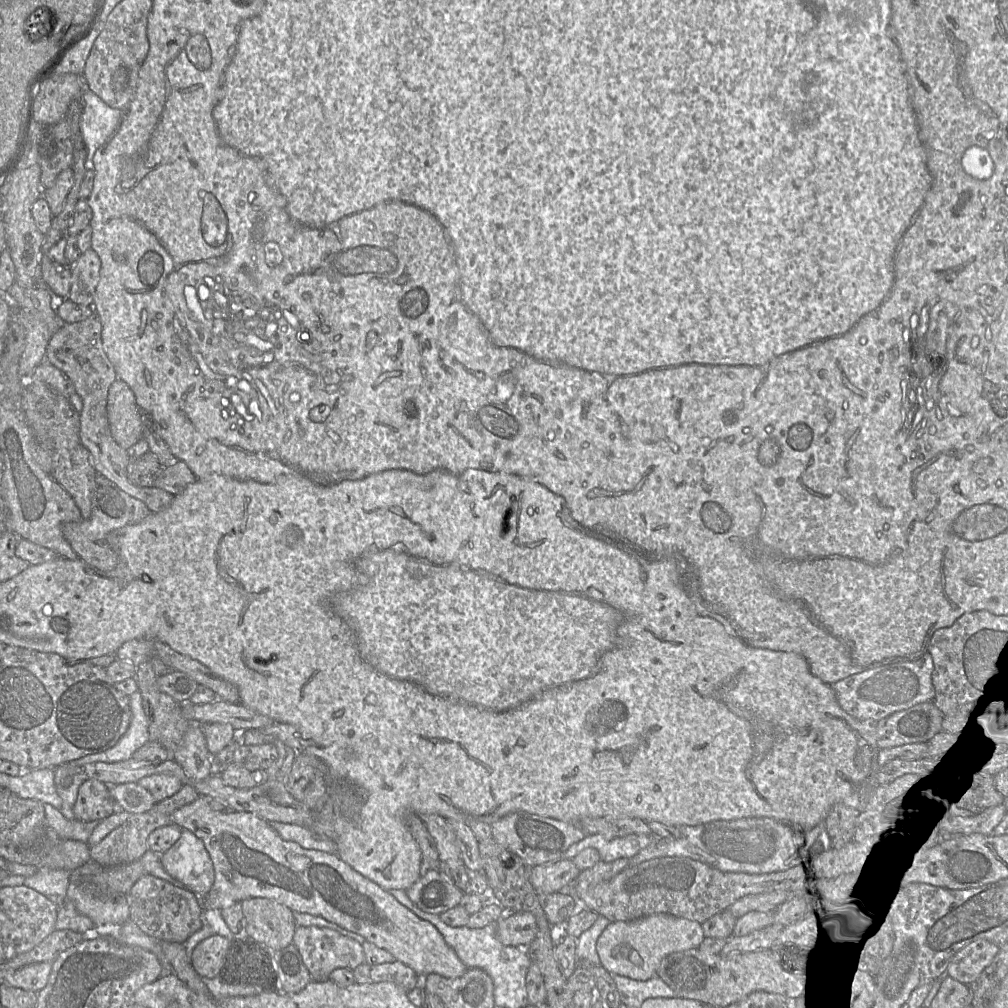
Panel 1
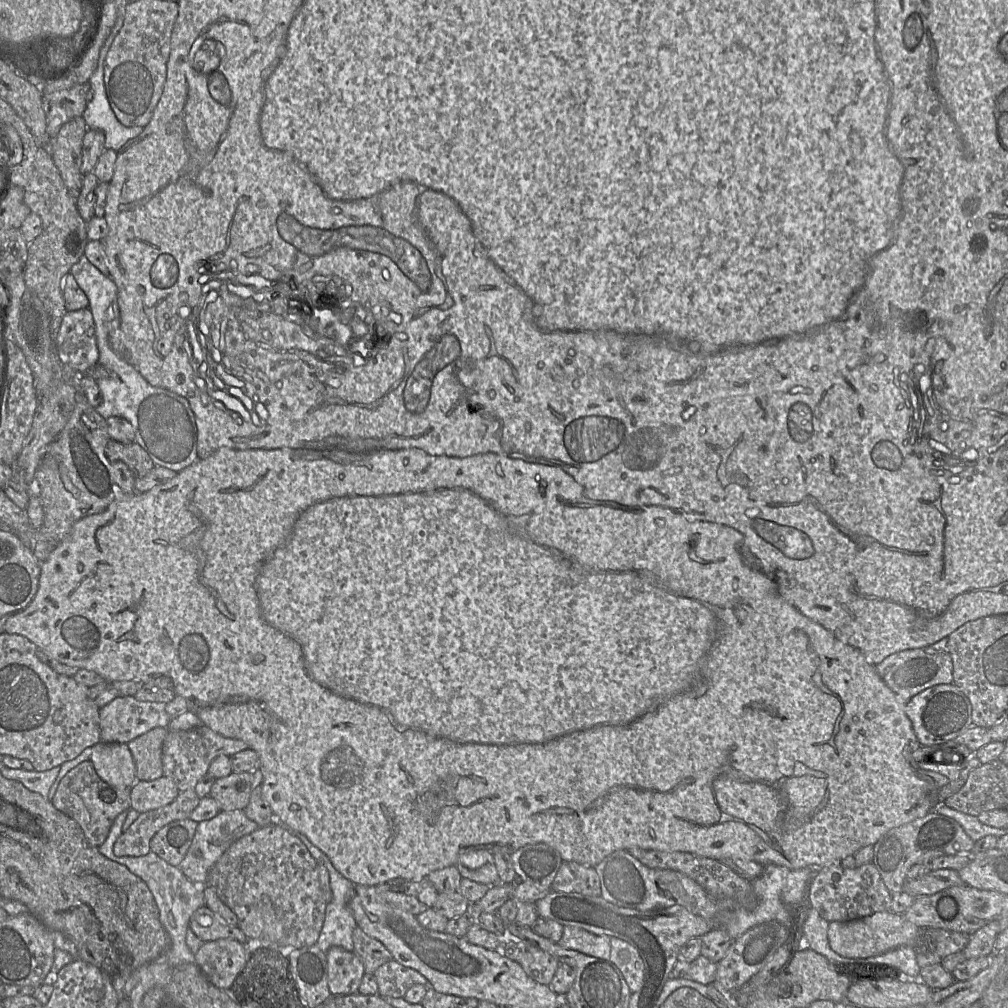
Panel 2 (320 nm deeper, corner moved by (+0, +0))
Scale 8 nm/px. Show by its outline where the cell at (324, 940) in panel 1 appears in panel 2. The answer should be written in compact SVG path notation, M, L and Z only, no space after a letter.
M332 946L326 952L328 988L332 996L358 993L365 974L361 959L353 952Z

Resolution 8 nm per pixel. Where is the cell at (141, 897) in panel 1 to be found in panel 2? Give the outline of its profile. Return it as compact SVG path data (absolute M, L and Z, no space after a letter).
M205 905L192 914L189 929L203 942L228 938L244 944L248 939L238 926L229 926Z

